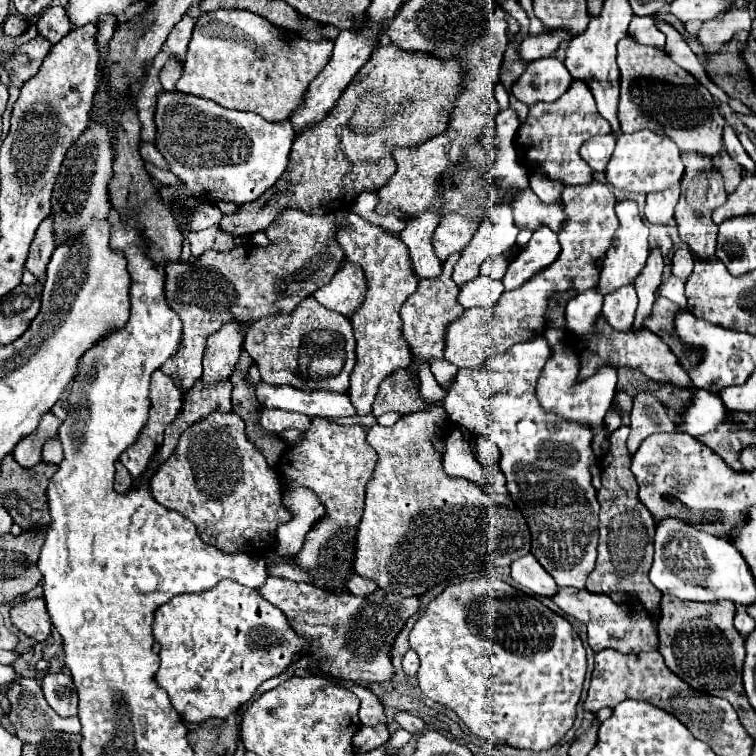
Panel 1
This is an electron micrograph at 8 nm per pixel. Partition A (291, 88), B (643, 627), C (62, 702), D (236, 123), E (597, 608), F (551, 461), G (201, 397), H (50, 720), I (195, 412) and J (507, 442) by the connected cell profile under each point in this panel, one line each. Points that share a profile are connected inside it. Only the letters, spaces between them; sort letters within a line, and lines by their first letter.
A
B E
C
D
F J
G I
H

